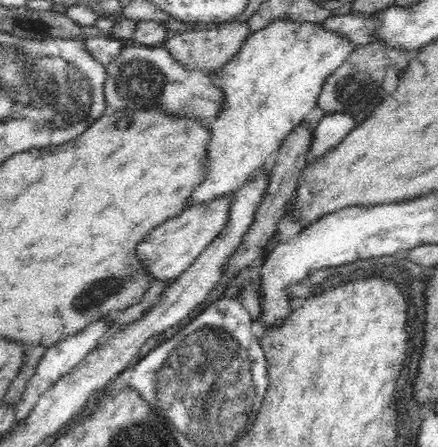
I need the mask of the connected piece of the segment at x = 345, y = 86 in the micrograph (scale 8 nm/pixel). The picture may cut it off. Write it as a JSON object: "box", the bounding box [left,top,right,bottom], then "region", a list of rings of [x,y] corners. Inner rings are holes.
{"box":[318,40,419,122],"region":[[[374,40],[365,46],[357,46],[351,51],[347,60],[336,68],[325,80],[322,91],[318,96],[318,105],[325,114],[335,111],[351,112],[357,122],[361,122],[363,118],[367,118],[371,114],[371,110],[379,104],[377,100],[377,90],[381,90],[383,80],[387,78],[389,68],[393,66],[399,72],[403,72],[403,68],[407,68],[407,62],[418,53],[419,48],[413,50],[395,50],[394,48],[387,48],[382,43],[382,40]],[[369,96],[371,100],[375,98],[377,104],[369,104]]]}

